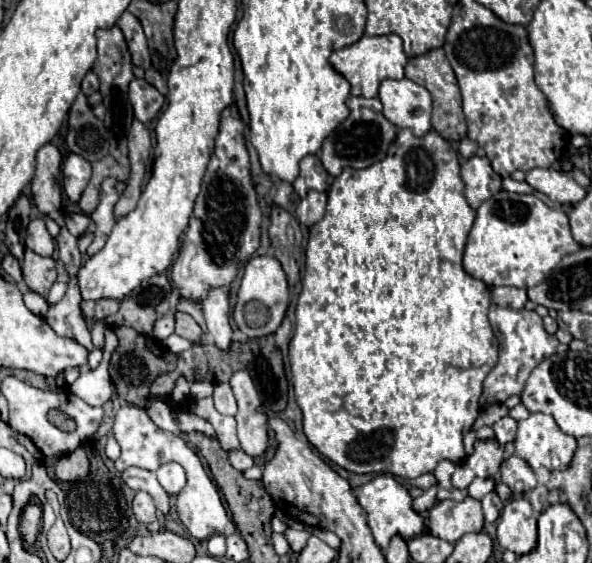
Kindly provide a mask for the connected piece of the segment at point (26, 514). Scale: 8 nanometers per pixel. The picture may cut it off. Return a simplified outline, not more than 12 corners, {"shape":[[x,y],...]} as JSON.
{"shape":[[27,505],[19,525],[25,543],[33,545],[33,529],[39,529],[41,511]]}

